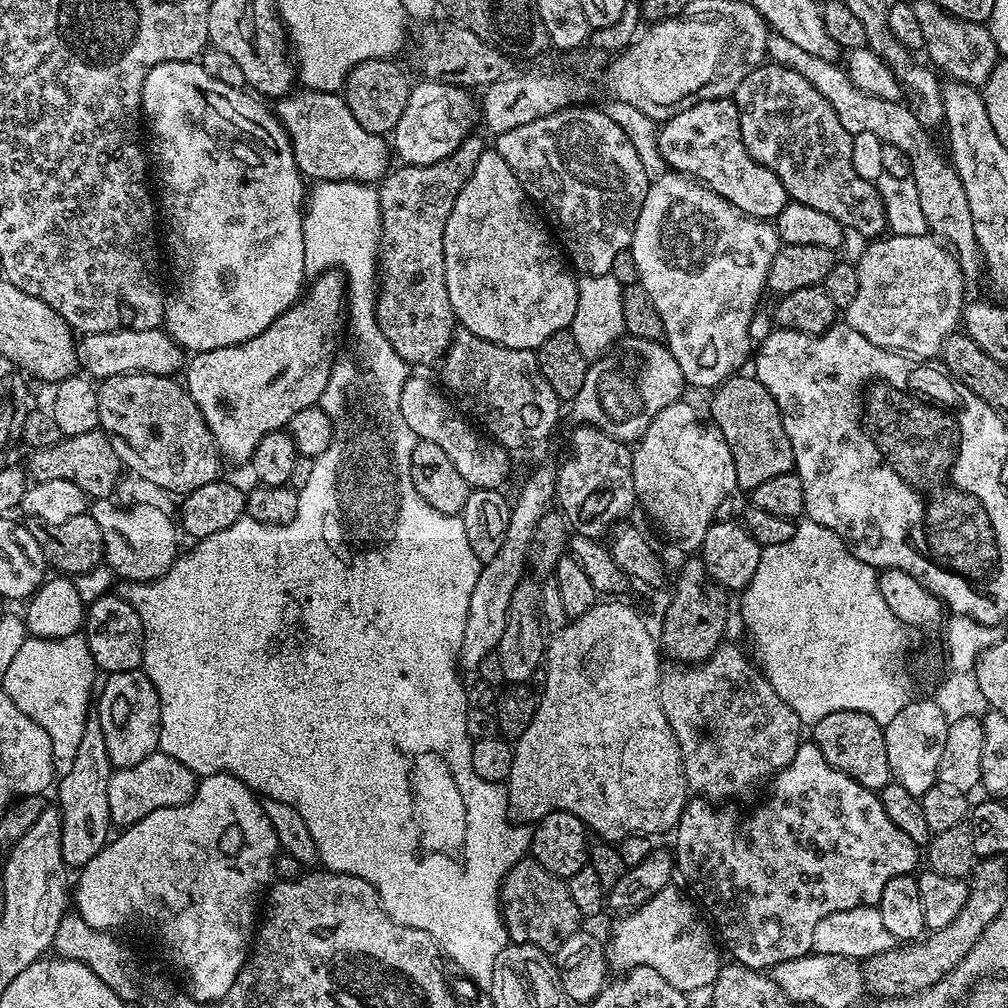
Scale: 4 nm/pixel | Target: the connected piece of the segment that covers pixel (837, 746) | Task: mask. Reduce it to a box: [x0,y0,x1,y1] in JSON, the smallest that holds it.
[811,710,892,790]

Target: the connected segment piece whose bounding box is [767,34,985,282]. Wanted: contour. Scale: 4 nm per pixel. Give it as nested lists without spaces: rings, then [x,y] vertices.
[[[769,35],[767,59],[802,74],[802,78],[806,78],[806,82],[810,82],[814,90],[818,90],[818,94],[822,94],[822,98],[826,98],[826,102],[834,106],[838,122],[842,122],[848,132],[869,132],[870,135],[877,136],[880,144],[893,144],[906,153],[912,163],[911,180],[917,184],[918,199],[927,220],[927,227],[941,241],[946,242],[947,247],[954,253],[960,269],[964,272],[965,281],[978,279],[980,272],[982,276],[982,269],[985,267],[984,255],[980,253],[978,238],[974,234],[974,218],[970,214],[962,178],[952,167],[949,157],[936,149],[936,144],[932,141],[933,133],[918,122],[911,107],[899,100],[887,100],[863,92],[852,84],[847,71],[839,63],[806,54],[802,46],[794,46],[790,38],[782,35]]]

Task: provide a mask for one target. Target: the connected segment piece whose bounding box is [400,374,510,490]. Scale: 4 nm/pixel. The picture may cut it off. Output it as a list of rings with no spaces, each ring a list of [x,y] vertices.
[[[411,375],[402,388],[400,401],[406,424],[414,430],[419,441],[428,441],[442,448],[471,489],[501,489],[510,470],[509,451],[491,437],[481,434],[473,421],[443,394],[428,379]]]

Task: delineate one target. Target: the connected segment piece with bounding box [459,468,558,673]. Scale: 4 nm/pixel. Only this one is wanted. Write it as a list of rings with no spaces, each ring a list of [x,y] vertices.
[[[540,468],[528,480],[528,485],[511,501],[512,513],[508,519],[506,538],[502,542],[502,550],[494,554],[481,567],[478,583],[474,586],[474,594],[470,594],[470,614],[466,620],[466,634],[462,640],[459,667],[465,673],[475,673],[486,654],[497,651],[502,642],[502,634],[506,634],[506,618],[510,614],[510,598],[514,598],[514,590],[520,580],[525,579],[529,567],[528,551],[534,538],[534,530],[538,522],[550,511],[557,495],[557,473],[548,468]]]

